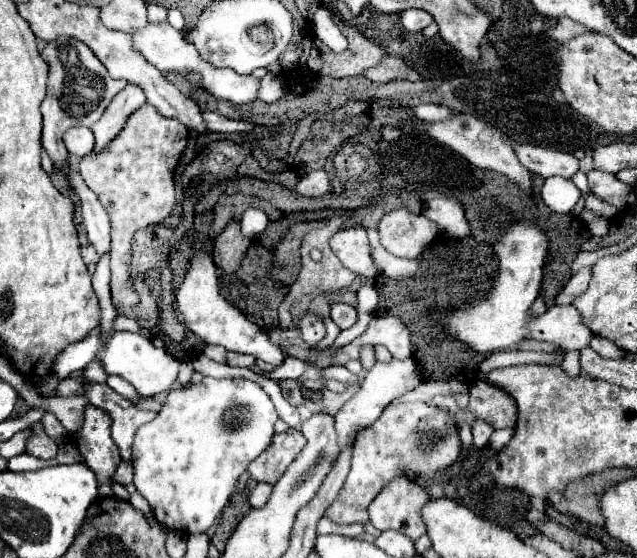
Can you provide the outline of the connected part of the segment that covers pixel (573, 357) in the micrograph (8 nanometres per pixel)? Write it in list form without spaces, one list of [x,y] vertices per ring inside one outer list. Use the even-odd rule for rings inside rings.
[[[568,351],[566,353],[566,373],[570,375],[580,375],[580,363],[578,363],[578,351]]]

